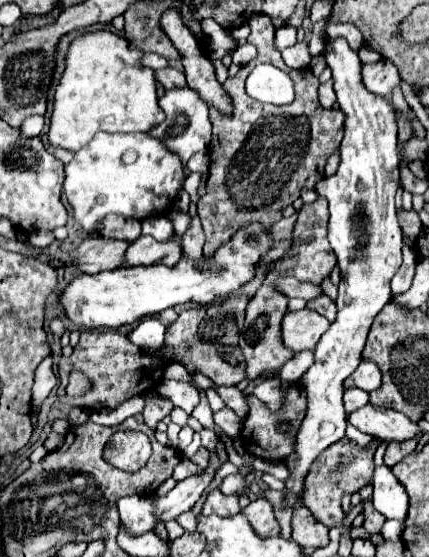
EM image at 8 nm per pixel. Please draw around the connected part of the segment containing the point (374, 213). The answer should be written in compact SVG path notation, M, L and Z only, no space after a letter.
M339 38L325 46L325 60L333 70L335 94L345 114L343 140L339 146L339 168L331 178L321 180L315 192L329 202L329 242L341 270L337 320L321 336L315 348L315 362L303 376L307 392L307 414L295 434L295 448L285 458L289 478L283 490L283 508L293 508L303 494L303 480L315 458L345 436L347 412L343 408L343 380L361 362L361 352L373 318L391 300L389 282L401 266L403 234L395 212L395 192L399 188L399 146L397 112L385 96L369 92L361 82L361 60L349 44Z

